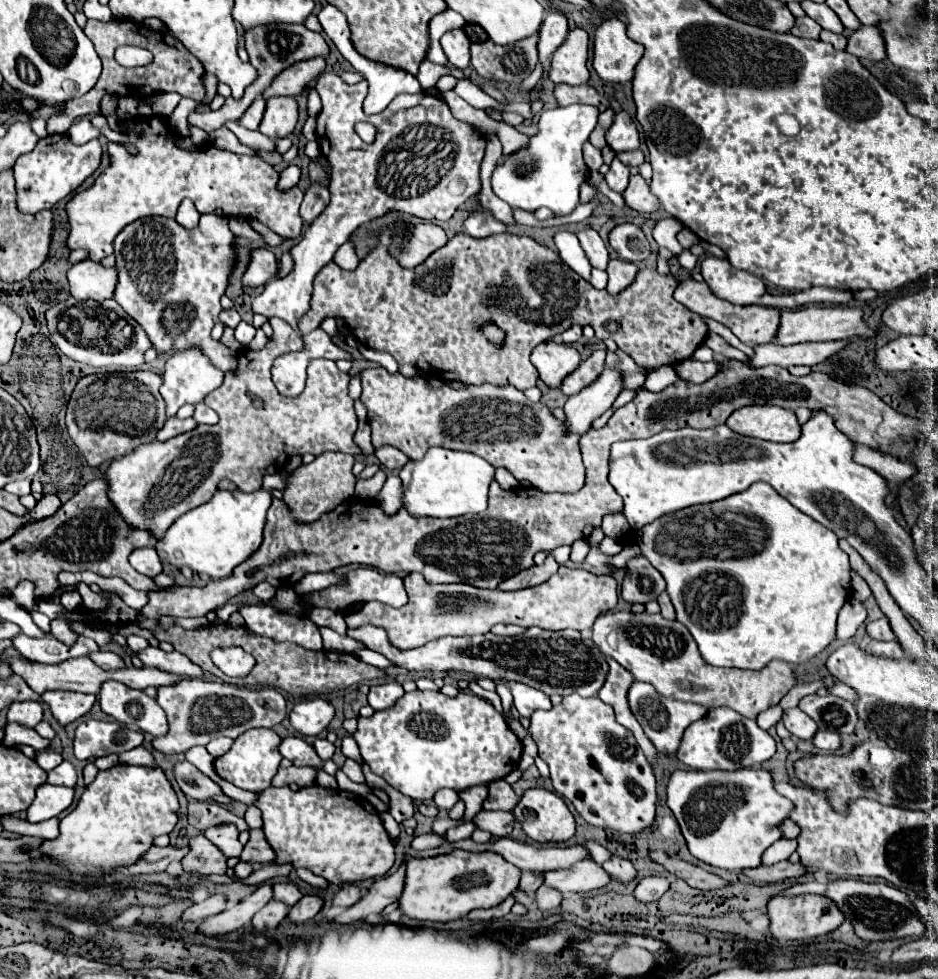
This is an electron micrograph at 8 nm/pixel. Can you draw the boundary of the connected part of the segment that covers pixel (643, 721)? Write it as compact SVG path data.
M633 680L631 688L627 692L627 700L629 700L629 708L631 708L633 716L637 718L637 722L641 724L641 728L645 730L647 738L653 742L657 752L661 752L661 754L675 754L677 748L679 748L679 742L681 742L681 736L683 736L685 728L709 712L701 704L665 698L665 696L657 694L653 684L639 682L639 680Z

